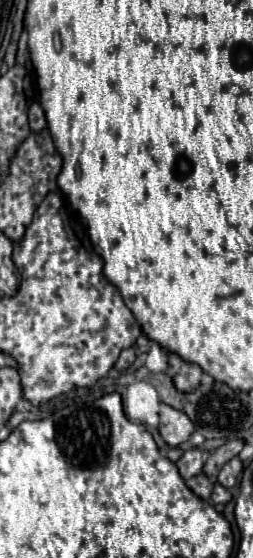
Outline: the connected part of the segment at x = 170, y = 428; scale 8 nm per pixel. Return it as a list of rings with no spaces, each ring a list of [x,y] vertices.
[[[164,403],[160,405],[160,435],[170,447],[178,447],[180,443],[188,441],[192,431],[194,431],[194,425],[186,417],[186,413]]]

